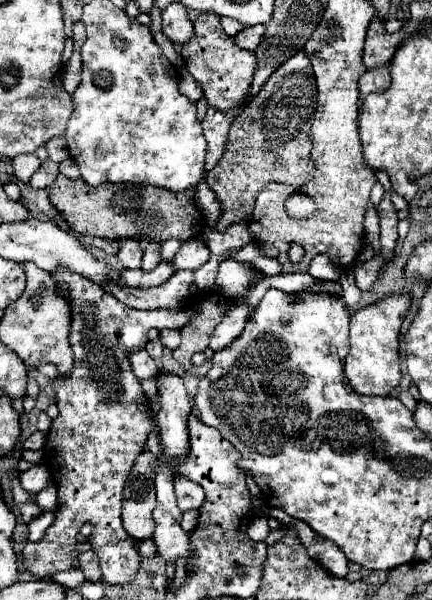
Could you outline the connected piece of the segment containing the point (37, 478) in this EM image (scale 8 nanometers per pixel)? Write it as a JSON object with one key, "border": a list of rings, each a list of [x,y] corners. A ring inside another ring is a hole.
{"border":[[[35,464],[35,466],[31,466],[29,470],[19,472],[19,482],[21,482],[21,486],[23,486],[25,492],[37,494],[37,492],[45,490],[53,480],[51,480],[51,474],[49,474],[47,466]]]}

